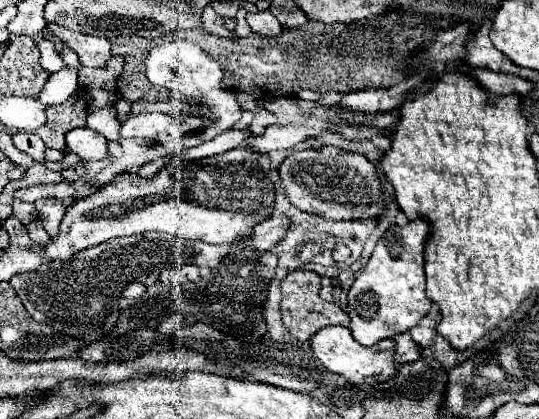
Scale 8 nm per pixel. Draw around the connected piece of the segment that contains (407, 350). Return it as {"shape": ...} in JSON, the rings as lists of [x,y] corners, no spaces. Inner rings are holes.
{"shape":[[[408,332],[398,334],[392,340],[394,340],[394,346],[396,346],[396,354],[394,354],[396,362],[414,362],[414,360],[420,358],[420,350],[416,348],[416,344],[410,338]]]}

